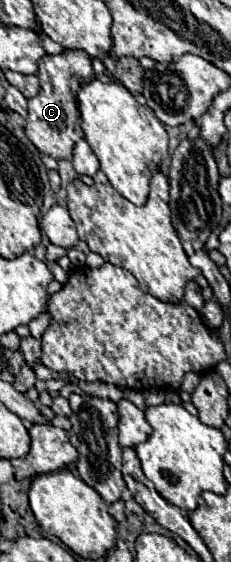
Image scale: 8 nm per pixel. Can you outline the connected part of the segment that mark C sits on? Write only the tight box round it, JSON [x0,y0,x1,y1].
[26,49,94,159]

